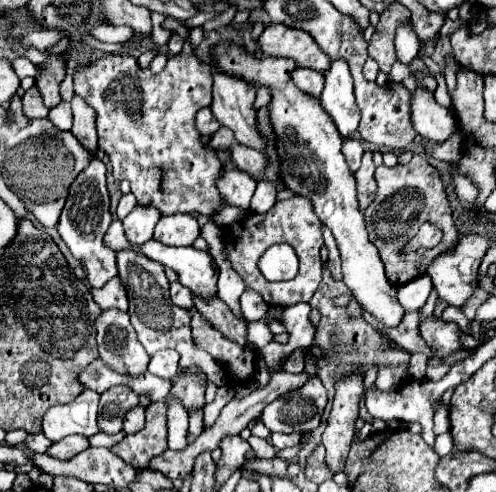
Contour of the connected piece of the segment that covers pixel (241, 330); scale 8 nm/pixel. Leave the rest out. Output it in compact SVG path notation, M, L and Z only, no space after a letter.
M195 296L193 300L195 300L197 310L203 314L205 320L209 320L209 324L211 324L213 328L217 328L223 336L229 336L231 342L235 342L235 344L239 344L239 346L247 346L247 340L245 340L245 332L247 332L247 330L245 330L245 324L247 324L247 322L237 320L237 318L231 314L229 306L227 306L223 300L215 298L215 300L209 300L209 304L203 302L203 300L199 300L197 296Z

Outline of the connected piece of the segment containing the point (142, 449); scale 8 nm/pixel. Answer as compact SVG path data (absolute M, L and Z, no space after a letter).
M163 402L147 406L147 424L137 434L127 434L111 448L127 464L141 468L167 450L167 408Z

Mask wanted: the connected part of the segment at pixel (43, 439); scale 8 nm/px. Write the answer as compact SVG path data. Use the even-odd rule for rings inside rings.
M28 433L25 444L33 453L45 453L47 448L53 444L43 433Z

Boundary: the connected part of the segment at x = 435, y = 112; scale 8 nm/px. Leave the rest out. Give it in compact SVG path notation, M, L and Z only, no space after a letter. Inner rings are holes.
M421 84L411 92L411 124L421 138L435 144L443 144L457 132L453 112L439 106L433 92Z

